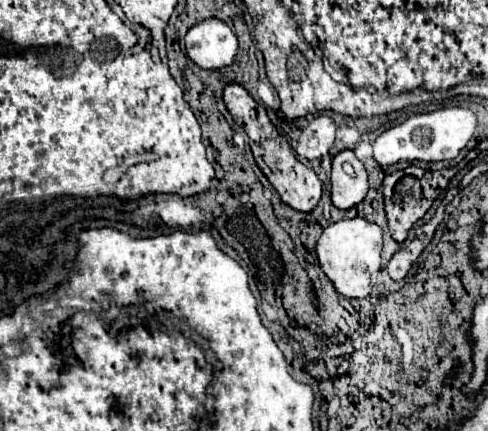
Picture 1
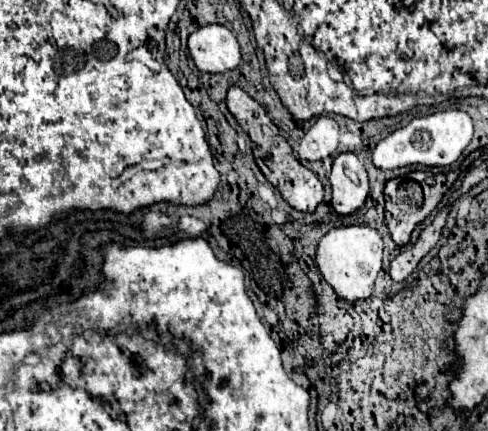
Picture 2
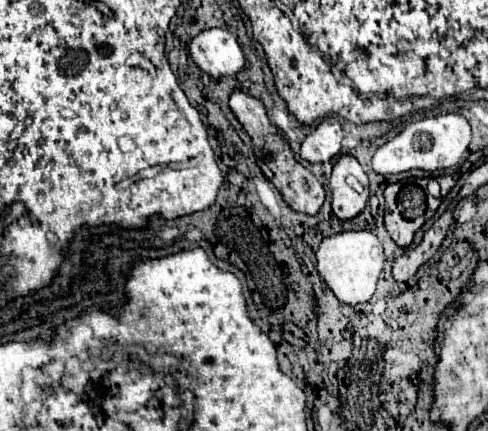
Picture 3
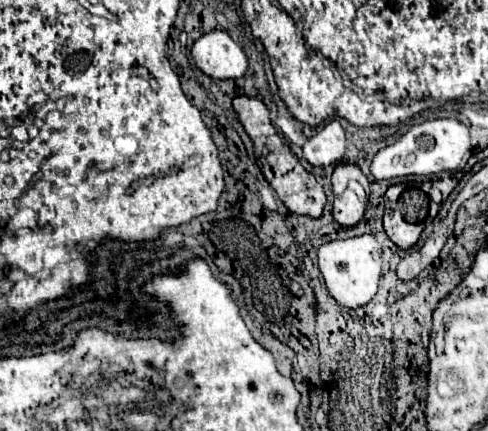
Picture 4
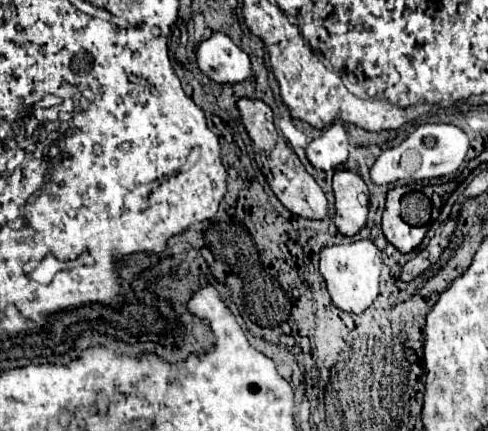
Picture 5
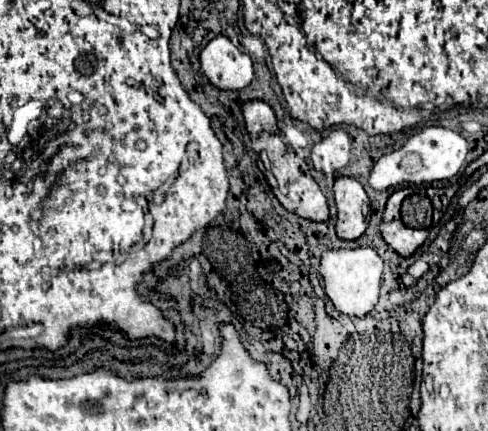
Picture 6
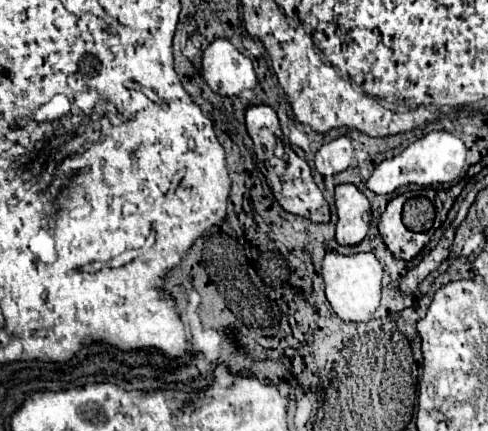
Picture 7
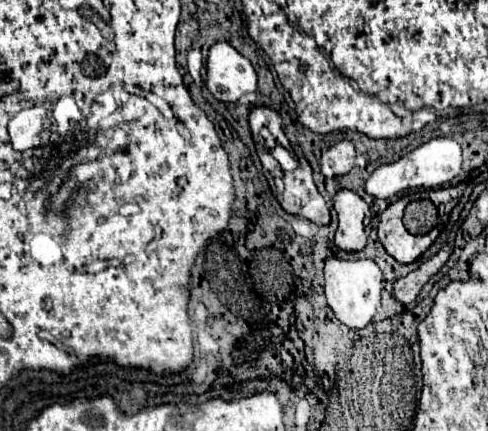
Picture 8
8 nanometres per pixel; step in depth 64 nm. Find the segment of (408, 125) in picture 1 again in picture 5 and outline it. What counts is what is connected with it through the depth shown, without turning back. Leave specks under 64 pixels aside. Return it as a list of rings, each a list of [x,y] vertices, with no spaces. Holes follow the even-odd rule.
[[[422,124],[418,126],[400,146],[384,150],[374,166],[370,168],[370,178],[374,184],[394,184],[396,180],[428,180],[454,174],[466,158],[468,136],[452,124]]]

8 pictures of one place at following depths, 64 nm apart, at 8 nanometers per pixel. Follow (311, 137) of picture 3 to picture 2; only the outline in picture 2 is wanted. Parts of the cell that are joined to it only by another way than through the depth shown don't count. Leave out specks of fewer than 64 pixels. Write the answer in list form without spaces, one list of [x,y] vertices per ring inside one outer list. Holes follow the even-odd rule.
[[[320,116],[300,140],[298,156],[308,162],[324,160],[336,152],[338,138],[340,138],[338,122],[330,116]]]

